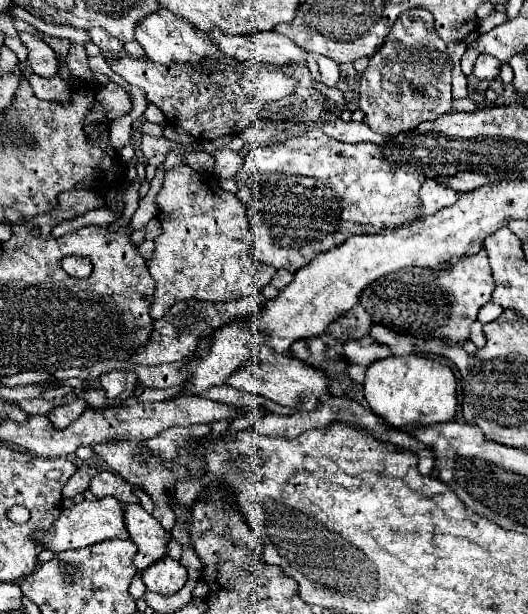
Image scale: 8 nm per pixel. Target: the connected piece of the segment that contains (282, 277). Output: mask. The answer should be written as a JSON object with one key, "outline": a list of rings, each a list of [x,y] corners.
{"outline":[[[277,270],[275,276],[273,276],[273,280],[271,280],[271,286],[275,286],[277,290],[283,290],[291,280],[293,280],[293,274],[291,274],[291,272],[287,272],[287,270]]]}

